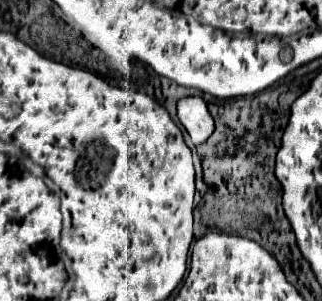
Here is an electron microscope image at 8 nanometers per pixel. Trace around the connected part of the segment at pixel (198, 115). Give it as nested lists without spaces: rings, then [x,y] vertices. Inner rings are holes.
[[[185,97],[177,103],[177,117],[181,121],[181,125],[187,129],[187,133],[191,135],[191,141],[195,145],[205,143],[215,125],[213,125],[213,117],[207,109],[207,103],[201,97]]]

